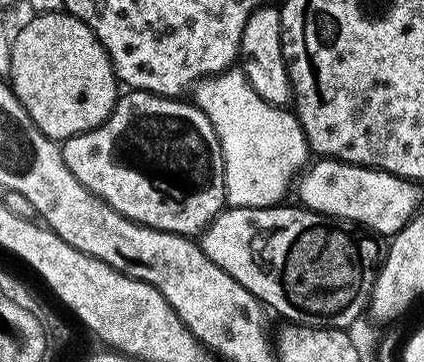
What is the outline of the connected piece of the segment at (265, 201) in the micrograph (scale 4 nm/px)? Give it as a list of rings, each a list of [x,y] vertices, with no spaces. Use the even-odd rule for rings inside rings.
[[[238,67],[211,76],[209,79],[203,79],[195,86],[192,97],[195,106],[198,106],[212,121],[218,140],[221,142],[227,204],[240,208],[264,208],[281,204],[285,200],[284,195],[287,193],[289,185],[291,188],[295,177],[305,168],[310,159],[309,143],[297,114],[264,101],[252,89],[246,75]]]

